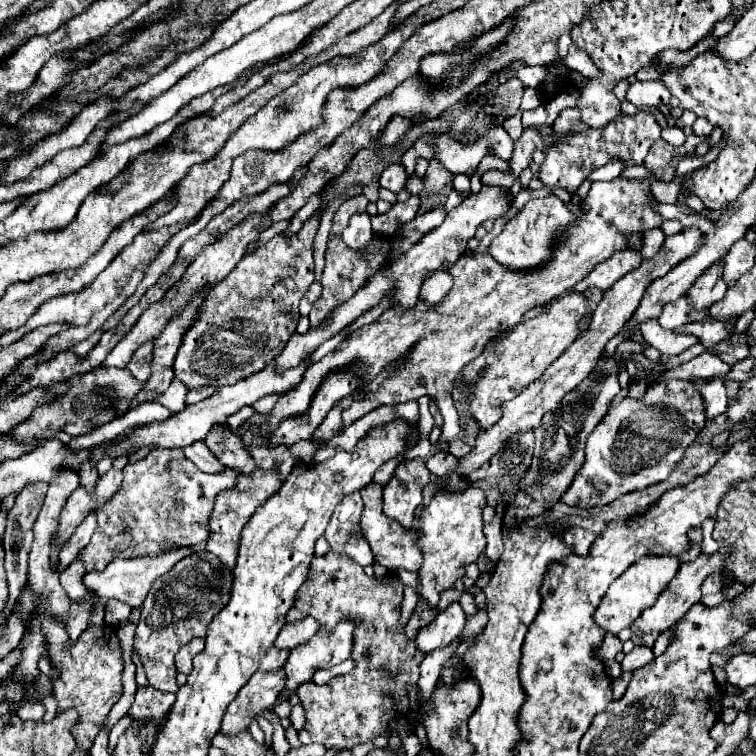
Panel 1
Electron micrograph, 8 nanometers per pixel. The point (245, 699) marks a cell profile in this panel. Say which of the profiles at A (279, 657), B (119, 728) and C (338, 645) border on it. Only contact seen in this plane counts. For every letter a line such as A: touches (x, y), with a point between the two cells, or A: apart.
A: touches (270, 670)
B: apart
C: touches (285, 678)

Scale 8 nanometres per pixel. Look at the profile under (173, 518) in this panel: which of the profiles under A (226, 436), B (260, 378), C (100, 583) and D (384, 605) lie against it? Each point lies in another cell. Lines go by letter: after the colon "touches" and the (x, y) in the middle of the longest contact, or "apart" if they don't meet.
A: touches (233, 467)
B: touches (169, 447)
C: touches (144, 555)
D: apart

